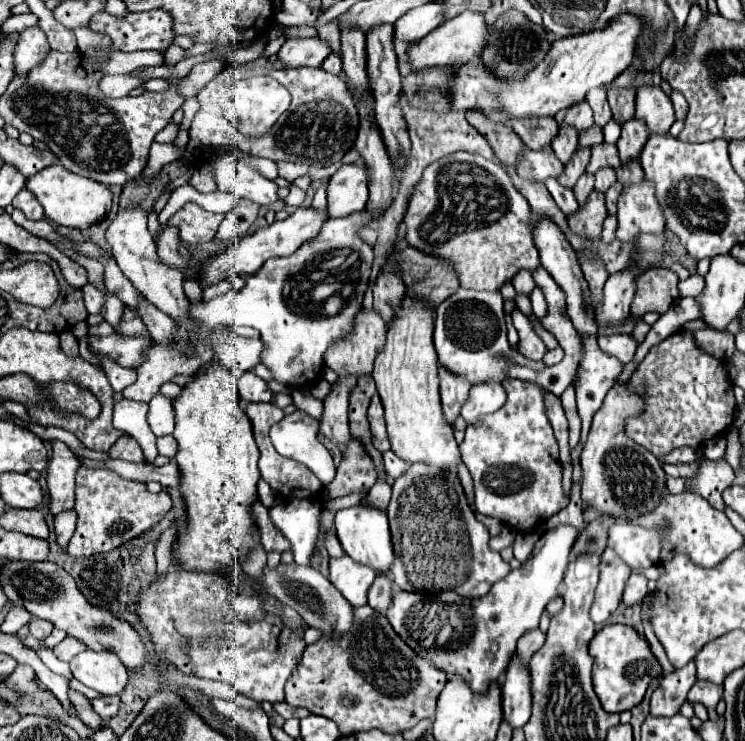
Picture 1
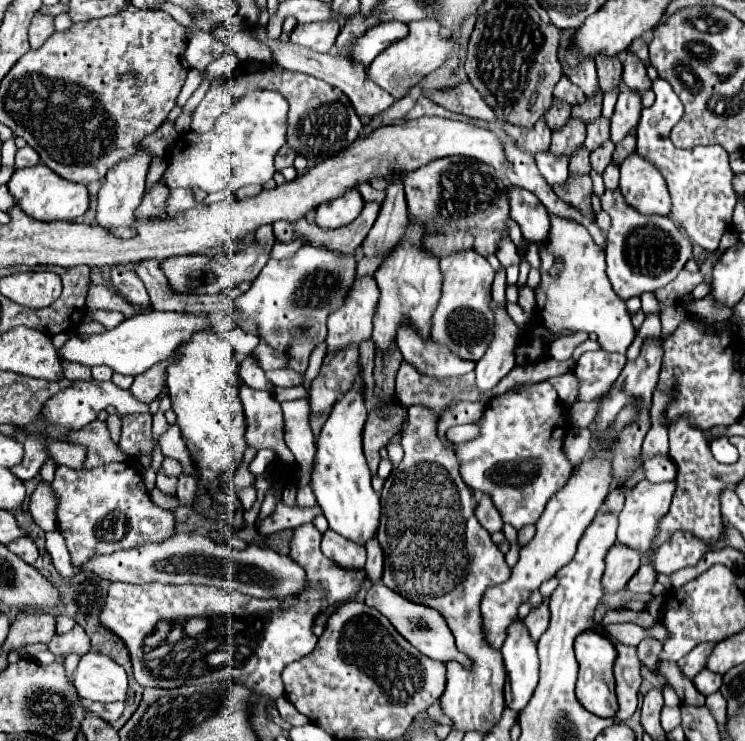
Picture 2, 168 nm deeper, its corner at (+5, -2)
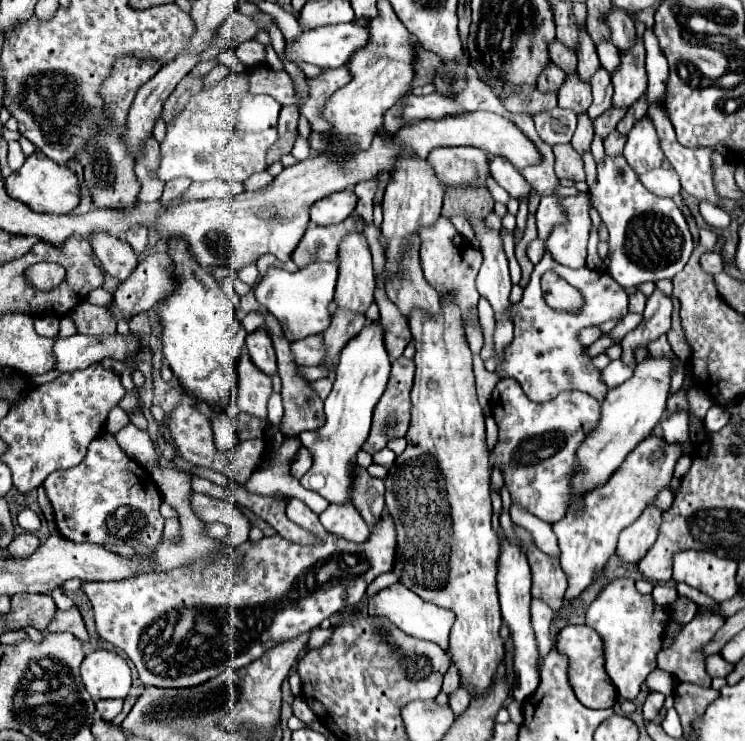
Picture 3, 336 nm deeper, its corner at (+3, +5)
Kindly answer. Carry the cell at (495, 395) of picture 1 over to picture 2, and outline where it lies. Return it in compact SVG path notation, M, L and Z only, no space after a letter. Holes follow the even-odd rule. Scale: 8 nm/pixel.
M490 298L490 310L494 312L496 328L486 354L476 364L476 384L480 390L494 388L514 368L514 348L520 336L520 330L508 316L504 304L496 304Z

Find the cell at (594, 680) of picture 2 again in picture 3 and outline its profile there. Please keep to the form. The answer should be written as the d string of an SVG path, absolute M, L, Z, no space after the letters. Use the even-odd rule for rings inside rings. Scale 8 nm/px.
M566 625L560 631L560 639L558 639L558 647L560 651L564 651L570 659L568 665L568 679L572 683L572 689L578 697L578 701L590 709L606 709L612 707L618 699L614 685L608 679L608 673L604 669L604 645L602 645L602 637L592 631L588 625Z

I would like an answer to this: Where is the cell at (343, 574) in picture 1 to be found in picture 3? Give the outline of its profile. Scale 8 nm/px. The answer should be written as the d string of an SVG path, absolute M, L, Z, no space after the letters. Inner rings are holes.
M328 507L320 515L324 529L336 537L342 537L352 543L364 543L368 539L368 527L360 513L354 507Z

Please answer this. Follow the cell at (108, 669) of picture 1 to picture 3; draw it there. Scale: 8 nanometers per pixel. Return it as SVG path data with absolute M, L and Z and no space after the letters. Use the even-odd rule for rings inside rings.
M96 649L84 657L80 677L86 691L98 699L124 699L130 691L130 667L114 651Z

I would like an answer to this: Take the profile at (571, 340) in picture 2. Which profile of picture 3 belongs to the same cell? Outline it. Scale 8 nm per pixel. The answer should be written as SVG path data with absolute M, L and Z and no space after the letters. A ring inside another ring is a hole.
M586 327L586 329L582 329L582 331L578 333L578 341L580 341L584 347L588 347L588 345L592 345L600 335L602 335L602 333L600 333L598 327Z

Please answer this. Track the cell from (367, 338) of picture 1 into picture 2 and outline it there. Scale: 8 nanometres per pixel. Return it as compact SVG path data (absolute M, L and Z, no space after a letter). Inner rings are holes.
M374 276L354 278L346 302L328 316L328 352L338 352L346 344L360 344L370 338L378 296Z

